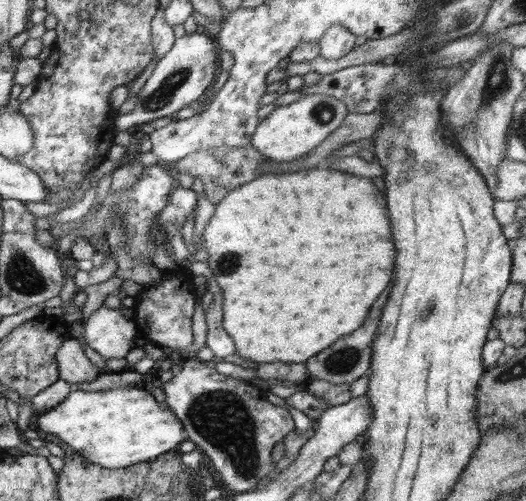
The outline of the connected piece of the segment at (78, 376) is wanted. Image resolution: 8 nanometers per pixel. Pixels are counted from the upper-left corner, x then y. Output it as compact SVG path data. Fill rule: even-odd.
M69 337L62 343L57 353L57 361L62 379L72 386L93 382L101 373L85 356L78 338Z

